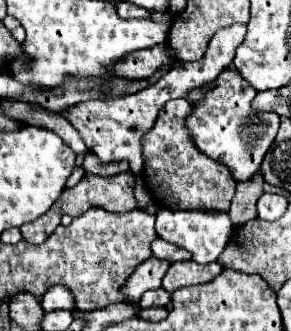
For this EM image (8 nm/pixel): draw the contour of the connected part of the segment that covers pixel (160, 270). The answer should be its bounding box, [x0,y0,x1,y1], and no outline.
[124,257,168,303]

